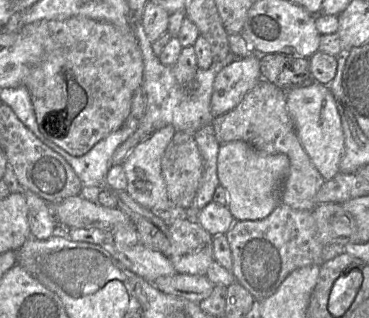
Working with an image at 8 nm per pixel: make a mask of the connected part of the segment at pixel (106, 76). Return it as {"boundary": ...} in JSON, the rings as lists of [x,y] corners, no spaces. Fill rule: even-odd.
{"boundary":[[[75,16],[64,20],[49,20],[47,27],[50,32],[55,33],[45,39],[45,56],[41,62],[33,68],[25,78],[23,86],[30,93],[31,102],[34,108],[36,121],[41,134],[72,156],[83,156],[93,148],[101,139],[119,129],[131,114],[131,102],[136,89],[142,84],[144,63],[138,40],[133,32],[123,32],[119,27],[102,21],[93,20],[87,17]]]}

